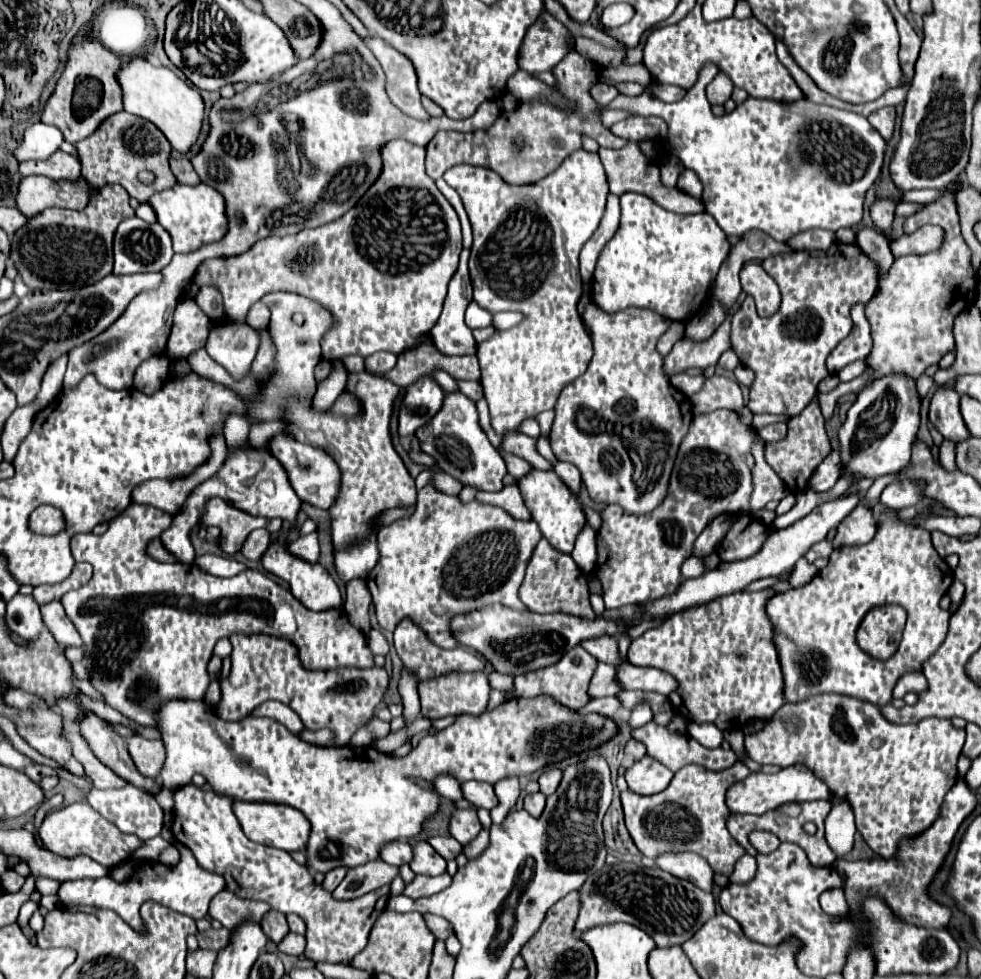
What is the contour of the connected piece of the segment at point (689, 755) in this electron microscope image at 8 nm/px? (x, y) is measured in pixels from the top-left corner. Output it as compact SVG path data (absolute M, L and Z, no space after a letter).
M649 721L647 725L643 725L643 727L639 727L639 729L633 729L631 735L633 735L633 739L641 741L641 743L647 747L647 755L651 755L653 759L661 761L661 763L667 765L671 771L679 771L681 767L691 765L691 763L719 771L719 769L727 769L729 765L733 765L733 763L737 761L737 757L735 757L735 753L733 753L731 749L723 749L723 747L707 749L707 747L699 745L697 741L693 741L693 737L681 735L681 733L671 733L667 727L655 723L655 721Z

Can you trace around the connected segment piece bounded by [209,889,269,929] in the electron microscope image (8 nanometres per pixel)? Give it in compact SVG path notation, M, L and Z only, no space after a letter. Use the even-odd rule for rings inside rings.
M229 889L217 893L217 897L213 897L213 903L209 905L209 915L221 921L221 925L227 929L235 929L247 917L261 921L265 911L269 911L269 905L265 905L263 901L241 901L241 897L237 897Z

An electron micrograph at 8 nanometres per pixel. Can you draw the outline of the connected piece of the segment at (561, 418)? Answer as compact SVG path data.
M589 305L583 315L583 323L593 339L595 355L587 373L565 385L557 397L555 419L549 433L551 449L559 461L573 463L581 471L583 483L593 501L603 505L615 503L629 513L649 513L667 495L677 449L693 419L689 397L669 383L669 377L663 371L663 357L655 349L659 337L669 329L671 321L649 309L631 307L609 315L597 309L597 305Z

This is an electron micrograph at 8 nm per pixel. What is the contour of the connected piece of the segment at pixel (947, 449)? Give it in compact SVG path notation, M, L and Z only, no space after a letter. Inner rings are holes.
M944 439L939 447L939 455L941 458L941 465L945 465L947 471L953 471L955 465L955 443Z

